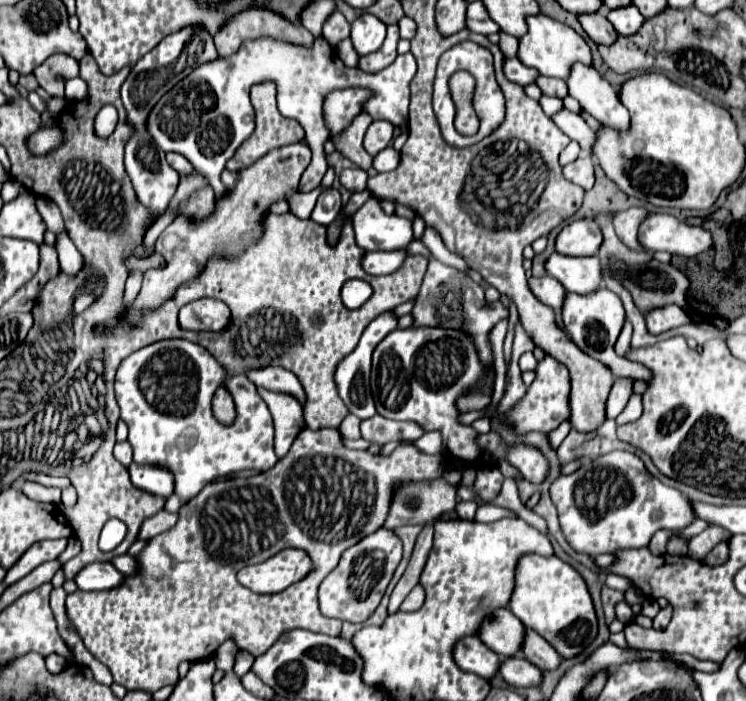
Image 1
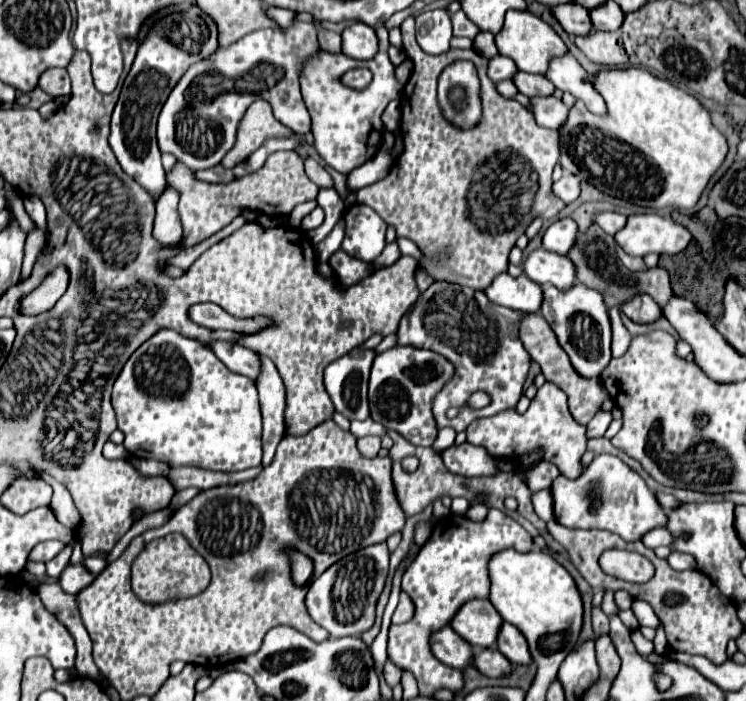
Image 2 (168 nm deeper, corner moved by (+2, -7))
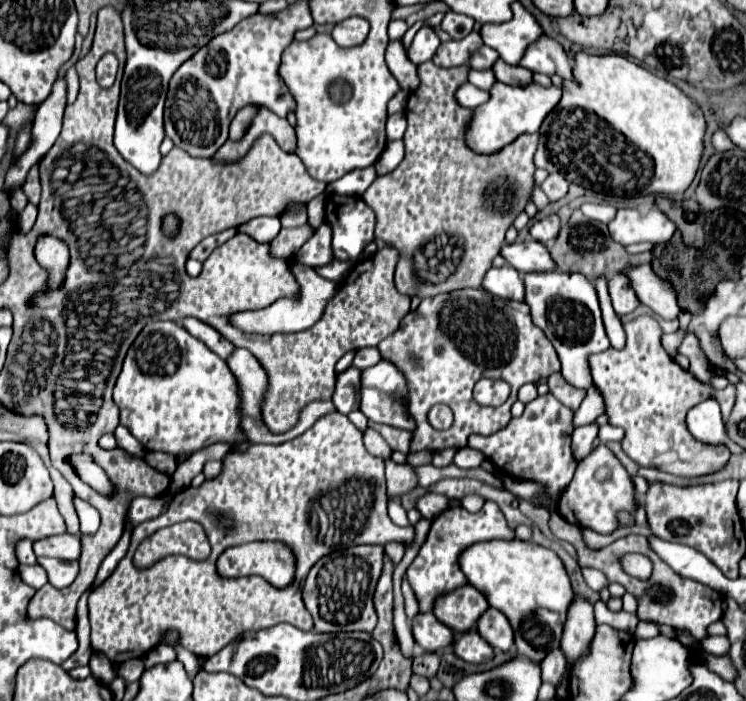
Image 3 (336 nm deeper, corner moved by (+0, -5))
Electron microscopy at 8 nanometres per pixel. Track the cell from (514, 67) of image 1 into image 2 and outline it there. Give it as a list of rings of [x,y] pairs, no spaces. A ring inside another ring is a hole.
[[[497,55],[497,57],[489,59],[489,71],[487,71],[487,75],[489,75],[489,79],[493,79],[495,83],[505,81],[505,79],[511,81],[517,73],[519,73],[519,69],[515,67],[515,63],[513,63],[511,59],[507,59],[507,57],[503,57],[503,55]]]

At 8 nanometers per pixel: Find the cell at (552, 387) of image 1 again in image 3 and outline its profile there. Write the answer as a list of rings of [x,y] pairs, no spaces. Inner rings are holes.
[[[539,395],[531,403],[525,405],[521,417],[511,419],[511,423],[487,437],[473,435],[469,437],[469,447],[481,451],[501,473],[507,473],[513,479],[539,483],[553,503],[549,511],[557,513],[557,501],[561,499],[565,487],[571,483],[571,477],[577,469],[577,461],[571,455],[571,433],[573,433],[573,411],[561,405],[557,399],[547,395]]]

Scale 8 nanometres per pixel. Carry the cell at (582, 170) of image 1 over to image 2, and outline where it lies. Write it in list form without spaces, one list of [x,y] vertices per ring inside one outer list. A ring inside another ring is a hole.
[[[563,175],[553,183],[555,195],[559,195],[565,203],[573,203],[581,195],[581,181],[577,175]]]

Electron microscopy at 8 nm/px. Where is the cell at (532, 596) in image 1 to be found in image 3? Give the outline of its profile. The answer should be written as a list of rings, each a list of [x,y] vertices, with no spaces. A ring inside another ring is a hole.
[[[521,539],[481,541],[469,545],[459,555],[459,567],[467,583],[485,595],[489,607],[507,617],[513,627],[515,649],[519,655],[541,661],[553,645],[561,643],[561,631],[573,599],[573,589],[561,559],[551,549]]]

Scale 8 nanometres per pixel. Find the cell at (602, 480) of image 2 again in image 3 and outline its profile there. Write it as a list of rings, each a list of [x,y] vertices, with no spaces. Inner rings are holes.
[[[599,443],[599,445],[577,465],[577,471],[575,471],[575,475],[573,475],[573,481],[571,481],[571,485],[565,489],[565,493],[563,493],[561,501],[559,501],[559,509],[557,509],[557,511],[559,511],[559,515],[565,517],[567,521],[571,521],[571,523],[575,523],[575,525],[579,525],[579,527],[591,527],[593,531],[603,533],[603,535],[613,533],[613,531],[617,529],[617,513],[619,513],[619,511],[629,511],[629,513],[635,511],[635,489],[633,489],[633,481],[631,481],[629,473],[625,471],[625,467],[621,465],[621,461],[619,461],[603,443]],[[565,499],[567,499],[569,507],[571,507],[569,517],[565,517]]]

